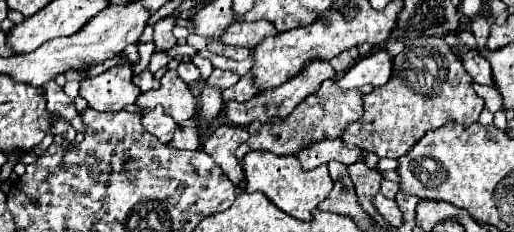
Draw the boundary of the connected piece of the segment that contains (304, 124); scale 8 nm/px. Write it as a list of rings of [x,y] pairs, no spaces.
[[[333,80],[323,82],[323,96],[321,92],[307,96],[295,110],[283,118],[283,122],[251,122],[247,128],[251,138],[237,148],[237,160],[243,162],[243,156],[251,150],[269,150],[273,154],[297,154],[303,146],[323,138],[339,138],[341,130],[349,124],[359,120],[363,114],[363,96],[359,90],[341,90]]]

